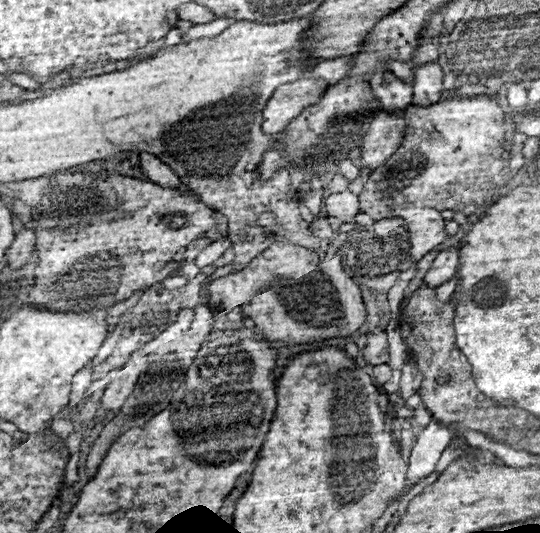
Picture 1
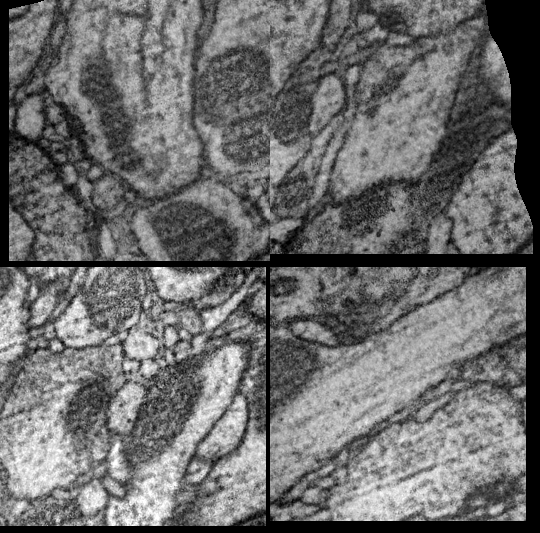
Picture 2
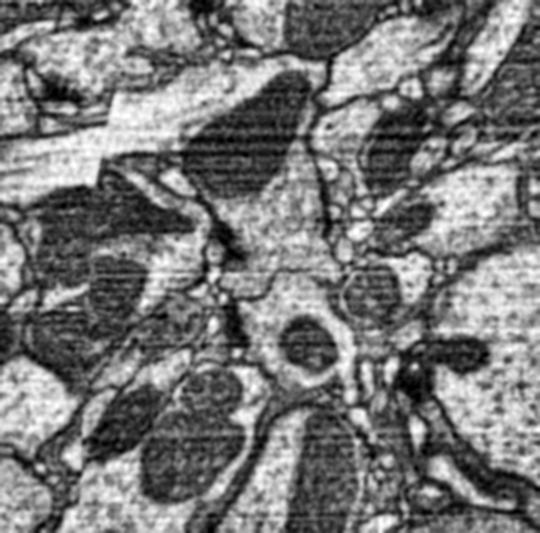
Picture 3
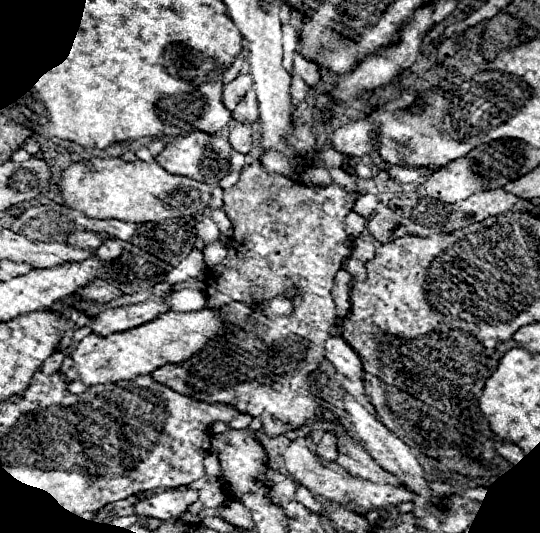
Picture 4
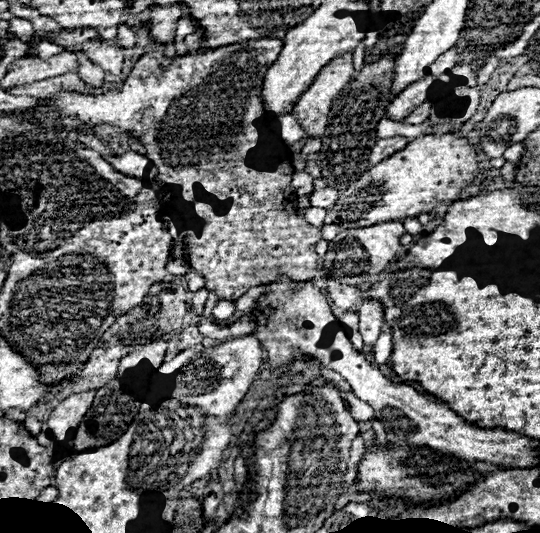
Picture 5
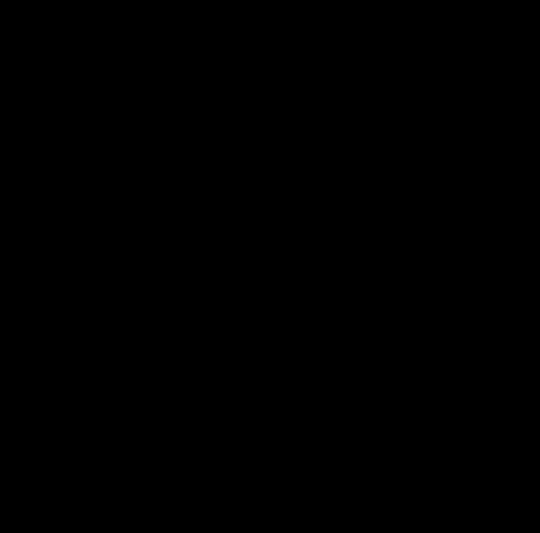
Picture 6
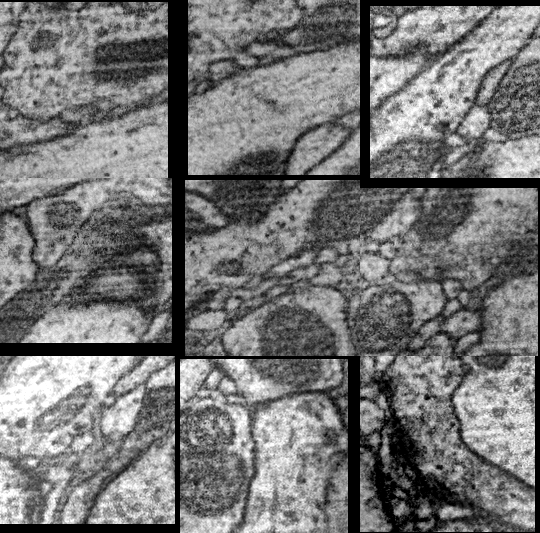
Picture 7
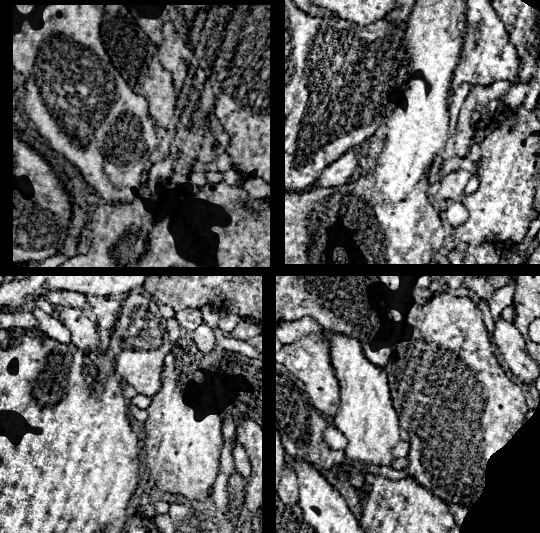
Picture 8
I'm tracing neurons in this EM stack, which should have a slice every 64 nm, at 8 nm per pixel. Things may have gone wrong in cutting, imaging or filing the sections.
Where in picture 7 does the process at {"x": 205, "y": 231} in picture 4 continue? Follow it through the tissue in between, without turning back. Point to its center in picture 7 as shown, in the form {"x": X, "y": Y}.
{"x": 373, "y": 267}

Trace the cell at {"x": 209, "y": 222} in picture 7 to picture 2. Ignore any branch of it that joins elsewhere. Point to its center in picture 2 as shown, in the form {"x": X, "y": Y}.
{"x": 316, "y": 331}

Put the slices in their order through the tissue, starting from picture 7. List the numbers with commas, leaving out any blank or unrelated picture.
7, 2, 1, 3, 8, 5, 4

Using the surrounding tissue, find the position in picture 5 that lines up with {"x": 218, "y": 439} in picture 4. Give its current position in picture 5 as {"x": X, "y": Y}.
{"x": 188, "y": 28}

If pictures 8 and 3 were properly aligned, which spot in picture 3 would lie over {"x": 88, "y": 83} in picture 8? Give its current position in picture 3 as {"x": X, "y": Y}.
{"x": 173, "y": 445}

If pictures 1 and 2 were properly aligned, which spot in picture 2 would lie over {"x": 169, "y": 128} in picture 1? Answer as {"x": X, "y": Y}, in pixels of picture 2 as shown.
{"x": 321, "y": 375}

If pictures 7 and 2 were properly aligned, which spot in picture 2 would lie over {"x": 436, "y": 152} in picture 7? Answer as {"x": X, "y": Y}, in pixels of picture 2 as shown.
{"x": 120, "y": 465}

